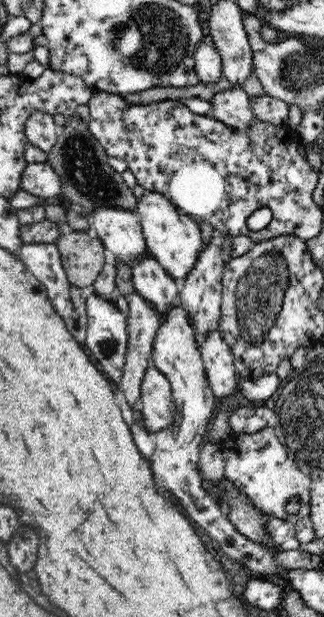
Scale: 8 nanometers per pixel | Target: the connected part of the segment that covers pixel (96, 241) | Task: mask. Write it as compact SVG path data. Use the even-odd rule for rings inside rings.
M66 230L54 244L61 252L67 280L80 288L91 288L111 259L100 238L92 232Z

